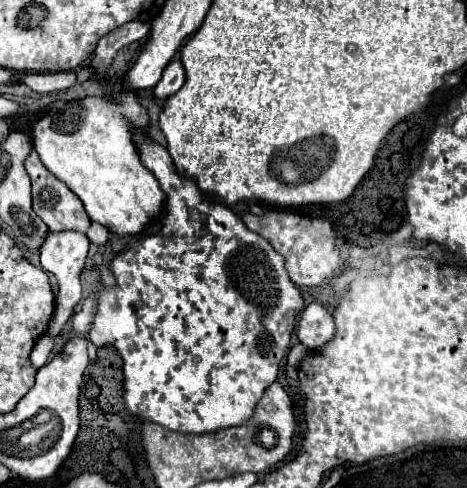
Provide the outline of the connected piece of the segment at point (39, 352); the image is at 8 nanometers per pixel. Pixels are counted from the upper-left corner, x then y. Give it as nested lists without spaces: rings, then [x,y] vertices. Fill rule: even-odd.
[[[41,338],[37,344],[35,344],[35,348],[33,348],[33,352],[31,352],[31,366],[33,368],[41,368],[45,362],[47,362],[47,356],[49,356],[49,352],[51,352],[51,348],[53,348],[53,340],[51,338]]]

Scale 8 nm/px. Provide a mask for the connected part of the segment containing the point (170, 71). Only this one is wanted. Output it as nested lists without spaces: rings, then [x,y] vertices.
[[[173,60],[163,70],[163,76],[161,76],[161,80],[159,80],[159,84],[155,86],[153,92],[155,92],[157,98],[165,100],[171,94],[175,94],[183,86],[183,82],[185,82],[185,70],[183,70],[183,66],[181,66],[179,60]]]

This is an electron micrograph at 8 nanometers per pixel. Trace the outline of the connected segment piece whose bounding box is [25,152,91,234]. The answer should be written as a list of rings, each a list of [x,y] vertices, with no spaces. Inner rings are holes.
[[[35,152],[27,158],[25,168],[27,168],[27,172],[31,176],[31,184],[33,184],[33,210],[49,226],[49,230],[51,232],[75,230],[75,232],[85,232],[87,234],[87,230],[91,226],[91,220],[89,220],[85,208],[83,208],[81,200],[41,164],[41,160]]]

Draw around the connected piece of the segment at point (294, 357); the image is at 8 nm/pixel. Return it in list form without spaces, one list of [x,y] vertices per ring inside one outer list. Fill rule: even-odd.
[[[298,343],[297,346],[293,346],[288,353],[287,363],[289,365],[293,365],[296,368],[299,368],[302,360],[305,355],[309,353],[309,348],[307,346],[303,346],[303,344]]]

